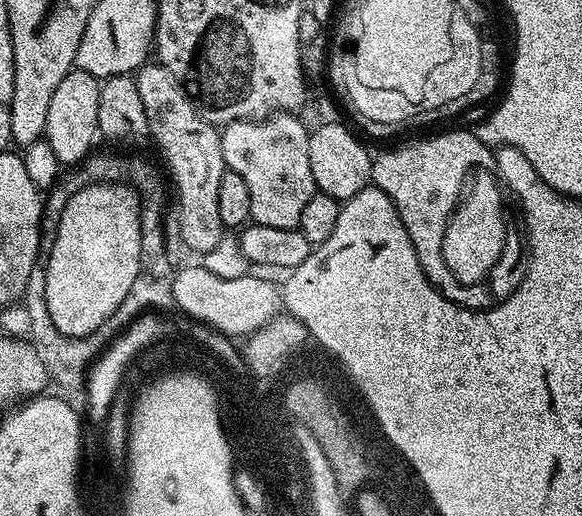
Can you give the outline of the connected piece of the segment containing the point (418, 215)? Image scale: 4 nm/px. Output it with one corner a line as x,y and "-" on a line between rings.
471,130
444,131
441,135
384,151
372,161
371,182
382,189
390,201
394,201
398,217
402,217
402,225
406,233
410,233
410,241
418,253
418,261
424,266
426,277
450,301
473,309
487,309
497,301
507,299
512,293
514,279
509,276
509,269
502,265
487,278
488,287
463,284
455,279
448,271
446,261
441,259
441,243
445,222
456,208
467,171
471,166
491,168
493,163
493,152

